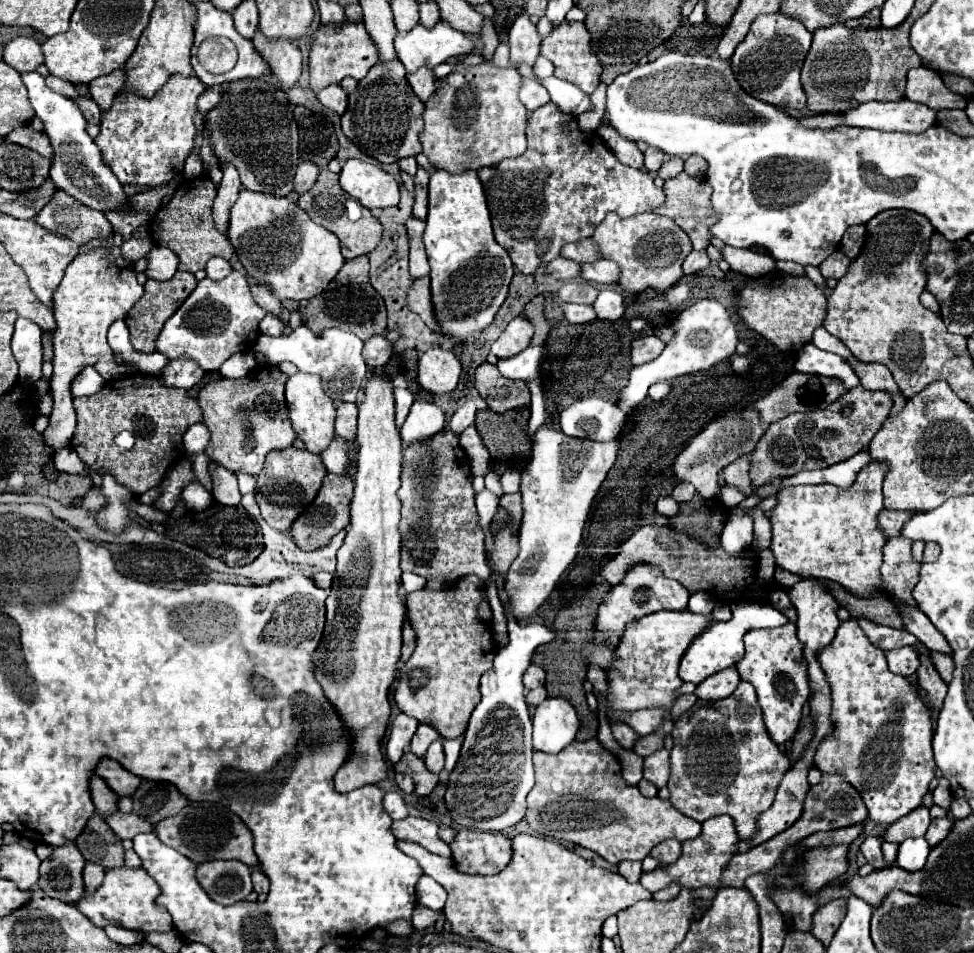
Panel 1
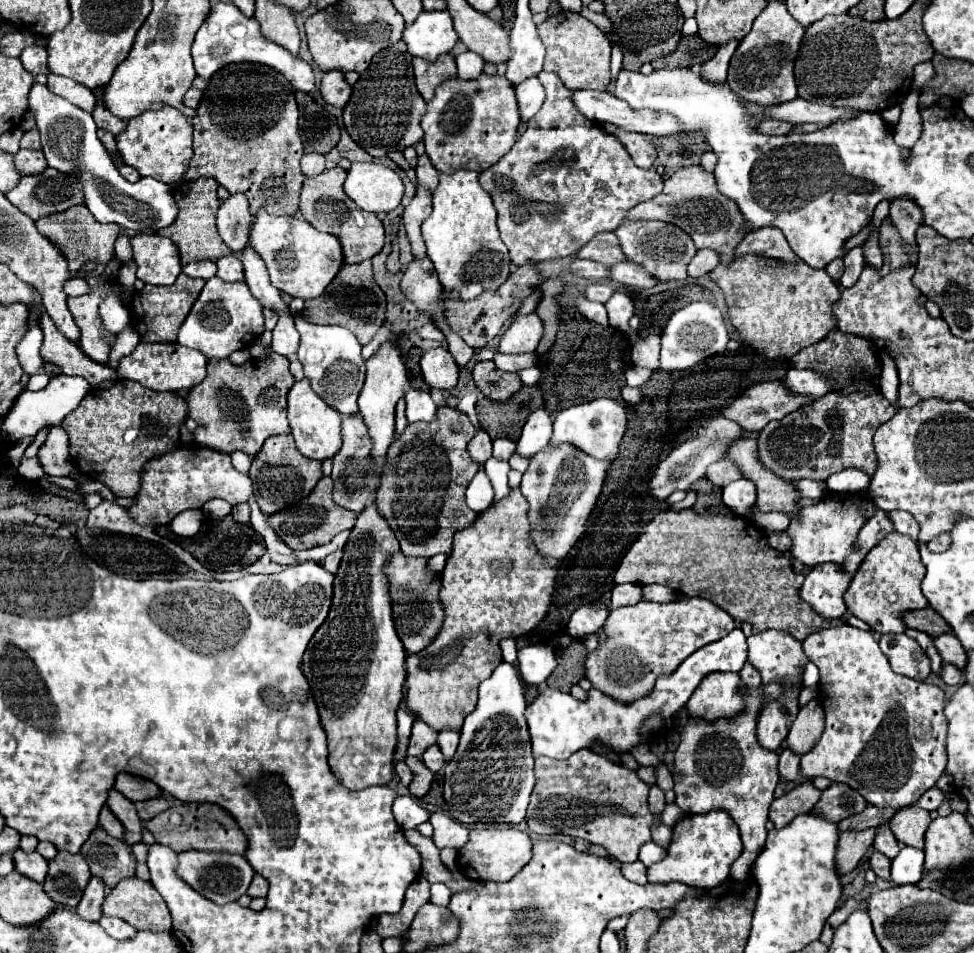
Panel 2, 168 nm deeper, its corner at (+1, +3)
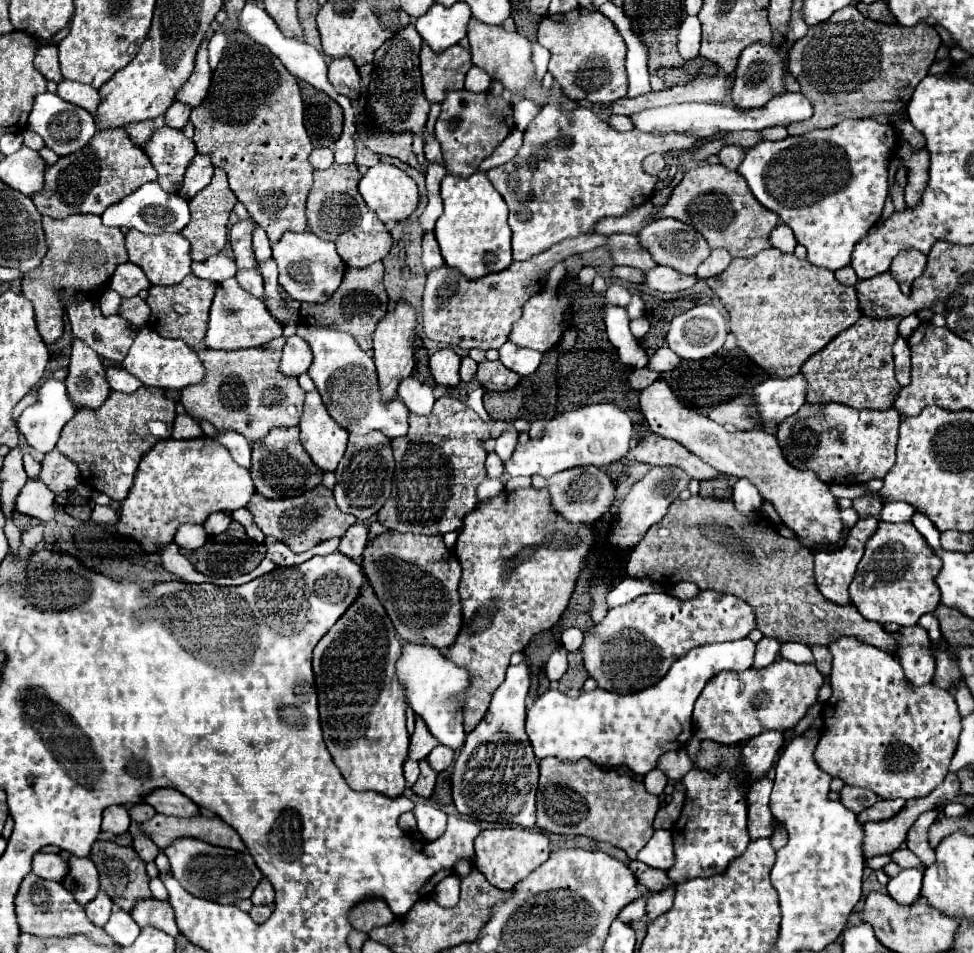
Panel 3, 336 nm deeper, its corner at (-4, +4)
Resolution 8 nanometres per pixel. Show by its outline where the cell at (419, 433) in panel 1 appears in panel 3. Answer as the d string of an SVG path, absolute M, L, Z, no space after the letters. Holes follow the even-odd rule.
M406 378L404 382L400 382L398 398L408 406L410 412L420 414L420 416L428 416L434 406L432 388L428 384L414 380L414 378Z

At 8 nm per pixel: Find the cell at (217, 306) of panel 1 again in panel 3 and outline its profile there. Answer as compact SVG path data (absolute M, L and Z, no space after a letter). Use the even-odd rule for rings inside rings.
M228 278L218 284L208 318L208 330L202 340L206 348L212 350L242 350L260 346L282 334L282 326L270 316L260 298L252 298L250 292L240 288L236 278Z

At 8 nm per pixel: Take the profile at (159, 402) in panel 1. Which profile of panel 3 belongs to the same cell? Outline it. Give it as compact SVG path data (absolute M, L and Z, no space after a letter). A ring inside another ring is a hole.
M142 386L132 394L110 392L100 408L80 408L74 414L74 418L62 428L56 448L78 464L82 484L108 494L116 502L122 502L134 484L142 456L160 442L160 438L152 436L146 426L148 420L156 420L154 416L162 416L162 420L172 428L176 418L176 402L166 398L164 390Z

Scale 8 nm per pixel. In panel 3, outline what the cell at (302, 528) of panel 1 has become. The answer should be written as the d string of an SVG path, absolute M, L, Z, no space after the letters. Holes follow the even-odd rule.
M322 484L316 486L314 490L310 490L308 494L300 494L296 498L286 498L286 500L268 500L260 494L254 494L252 502L248 504L248 510L254 514L258 528L266 536L272 536L272 538L288 544L294 552L306 552L312 546L320 544L322 540L328 540L334 536L342 538L346 534L346 530L356 522L356 518L352 514L344 514L336 506L332 490L328 490Z

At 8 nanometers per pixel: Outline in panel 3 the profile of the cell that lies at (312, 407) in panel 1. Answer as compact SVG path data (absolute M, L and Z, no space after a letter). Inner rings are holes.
M316 390L306 392L304 412L300 418L300 442L320 470L334 470L344 456L348 430L338 426Z

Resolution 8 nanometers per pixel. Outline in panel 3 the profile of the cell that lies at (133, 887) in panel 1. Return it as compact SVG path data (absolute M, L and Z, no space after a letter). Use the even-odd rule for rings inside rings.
M158 898L138 900L134 904L134 908L130 910L130 916L134 918L134 922L140 928L152 926L170 936L178 936L178 928L174 922L174 910L172 910L170 902L166 902L166 900L158 900Z

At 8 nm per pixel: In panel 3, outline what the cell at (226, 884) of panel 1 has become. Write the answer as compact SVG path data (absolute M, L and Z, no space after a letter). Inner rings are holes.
M182 838L176 840L174 846L168 846L164 854L170 860L170 870L176 880L190 894L218 902L218 904L236 904L242 898L250 898L256 884L262 880L262 872L248 852L236 852L230 848L212 846L202 840Z

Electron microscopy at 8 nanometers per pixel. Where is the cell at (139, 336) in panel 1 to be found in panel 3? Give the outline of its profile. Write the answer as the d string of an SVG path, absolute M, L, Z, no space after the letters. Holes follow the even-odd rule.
M188 274L180 284L174 284L174 286L152 286L146 298L146 304L150 306L150 312L152 312L148 320L148 328L158 332L164 338L180 338L190 348L196 348L204 338L214 290L216 290L214 282L202 280L194 274Z

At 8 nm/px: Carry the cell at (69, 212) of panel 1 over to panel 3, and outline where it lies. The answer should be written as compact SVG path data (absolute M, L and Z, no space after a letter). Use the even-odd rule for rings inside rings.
M74 214L74 216L68 216L64 220L52 220L48 216L44 216L42 228L44 228L44 234L46 234L48 252L46 252L42 264L36 270L28 272L28 278L24 278L22 294L34 304L36 326L38 326L42 340L46 344L52 344L64 332L64 304L58 300L56 290L64 288L64 290L68 290L68 294L72 294L72 298L94 298L94 294L98 290L108 286L112 272L116 270L118 264L128 260L128 254L126 254L126 248L124 248L124 234L118 228L104 226L100 216L96 216L96 214Z

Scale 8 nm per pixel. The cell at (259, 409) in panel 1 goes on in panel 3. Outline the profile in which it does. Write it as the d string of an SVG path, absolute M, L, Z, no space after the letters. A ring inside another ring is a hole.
M200 348L198 354L206 366L206 378L196 386L186 386L180 398L192 418L208 420L216 432L234 430L248 442L262 440L272 428L298 426L302 414L298 404L304 402L304 390L296 378L280 372L280 352L262 348L234 352Z

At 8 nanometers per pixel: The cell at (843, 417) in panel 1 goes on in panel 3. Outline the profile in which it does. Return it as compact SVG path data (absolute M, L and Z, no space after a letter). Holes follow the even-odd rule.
M828 402L828 404L804 404L798 414L788 416L784 422L778 424L776 438L780 442L784 458L798 470L812 470L822 482L826 484L846 484L858 486L872 478L884 478L888 470L894 466L896 458L896 438L898 438L898 424L900 414L896 408L888 410L856 410L844 404Z

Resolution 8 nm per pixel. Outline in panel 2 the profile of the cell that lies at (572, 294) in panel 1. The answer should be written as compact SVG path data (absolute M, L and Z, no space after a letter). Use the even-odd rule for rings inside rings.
M593 283L585 289L585 297L589 301L599 301L599 303L607 303L607 299L613 295L613 287L605 285L605 283Z

